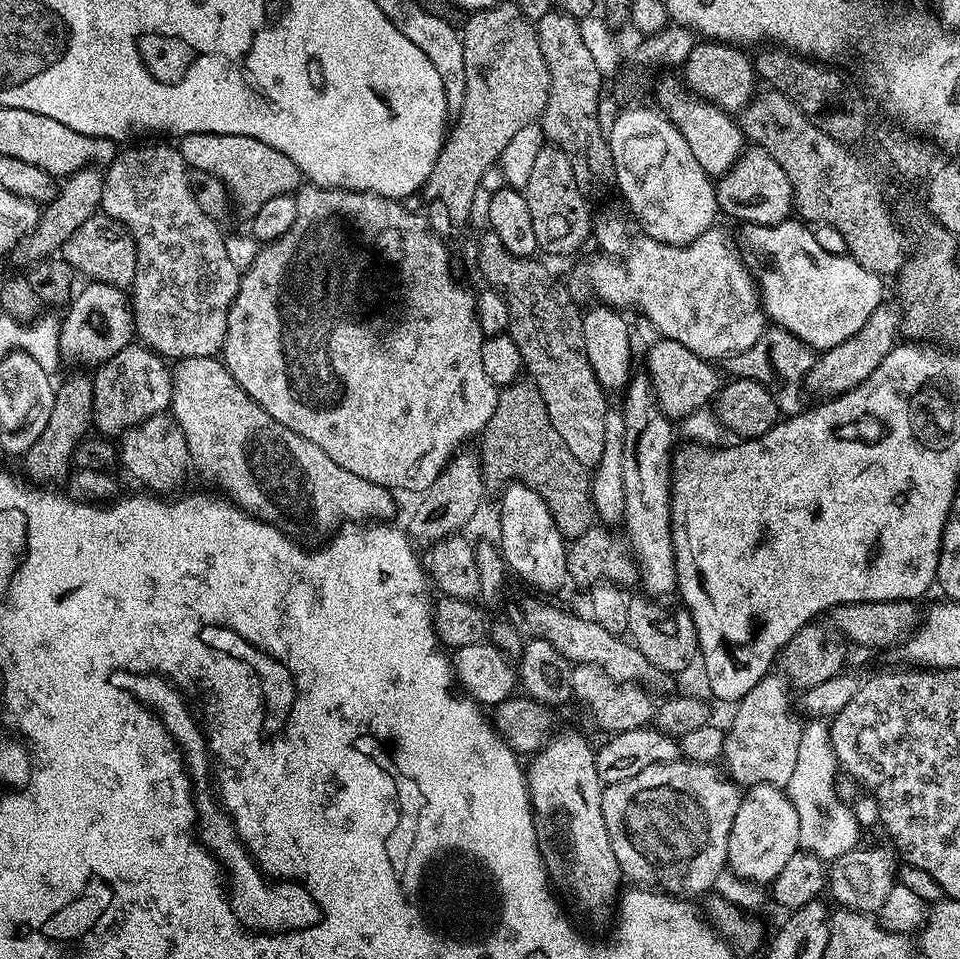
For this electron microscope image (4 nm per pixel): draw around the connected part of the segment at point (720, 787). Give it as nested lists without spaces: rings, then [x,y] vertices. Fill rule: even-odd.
[[[677,758],[665,764],[646,766],[646,770],[634,774],[634,778],[626,778],[626,782],[614,782],[607,785],[602,794],[602,818],[606,818],[606,830],[610,834],[610,846],[614,850],[614,858],[618,858],[621,873],[627,879],[629,876],[633,885],[659,890],[677,898],[697,898],[696,896],[701,895],[700,897],[703,897],[705,894],[711,893],[715,889],[716,880],[726,870],[730,830],[734,826],[734,818],[738,814],[741,795],[741,785],[733,782],[732,777],[721,771],[715,763],[699,764],[683,758]]]

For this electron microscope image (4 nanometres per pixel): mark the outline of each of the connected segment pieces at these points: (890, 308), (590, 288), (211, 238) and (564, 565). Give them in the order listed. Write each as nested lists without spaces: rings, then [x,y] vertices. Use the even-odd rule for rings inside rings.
[[[891,303],[880,304],[878,310],[874,310],[874,314],[870,314],[870,318],[866,318],[866,322],[862,325],[862,330],[858,330],[858,334],[846,338],[846,342],[842,342],[838,346],[823,349],[818,358],[813,359],[806,381],[807,391],[811,395],[813,392],[816,398],[838,397],[843,392],[854,390],[859,384],[866,382],[866,378],[870,378],[870,374],[874,374],[874,370],[878,370],[882,358],[886,358],[886,354],[890,354],[890,350],[896,347],[898,343],[896,332],[898,336],[901,331],[902,313],[895,303]]]
[[[713,226],[705,230],[698,238],[694,238],[694,242],[689,244],[663,244],[657,240],[652,240],[648,236],[641,235],[640,240],[633,239],[630,244],[630,251],[625,260],[616,260],[612,254],[598,254],[600,256],[592,256],[585,264],[580,264],[572,272],[572,280],[576,283],[576,288],[582,295],[597,296],[595,299],[601,304],[606,304],[610,308],[617,310],[625,310],[624,308],[633,308],[636,312],[641,312],[654,327],[657,328],[659,335],[666,339],[673,339],[674,342],[680,342],[686,349],[692,350],[694,354],[704,357],[705,360],[711,362],[723,361],[725,356],[733,356],[742,350],[750,350],[750,346],[754,346],[754,342],[758,342],[758,338],[762,338],[766,327],[766,317],[764,308],[760,304],[760,293],[756,290],[756,282],[748,273],[748,268],[744,265],[744,261],[737,249],[728,245],[728,240],[719,232],[719,227]]]
[[[140,144],[137,148],[126,149],[125,152],[124,149],[117,151],[112,163],[106,168],[104,193],[100,208],[103,215],[113,216],[118,222],[122,222],[129,228],[132,231],[132,237],[136,239],[136,250],[140,254],[140,261],[136,267],[136,277],[130,289],[130,300],[134,305],[134,332],[139,343],[172,362],[179,362],[191,356],[216,356],[224,347],[224,339],[228,329],[228,311],[240,289],[242,272],[230,262],[224,245],[225,233],[220,233],[221,225],[217,221],[211,220],[206,214],[206,210],[202,210],[202,206],[198,204],[198,198],[192,191],[190,169],[188,163],[182,158],[179,147],[172,145],[171,148],[168,144]]]
[[[513,482],[503,489],[504,492],[500,496],[500,540],[498,539],[498,547],[500,553],[504,556],[504,563],[506,565],[507,571],[512,572],[516,576],[521,576],[526,583],[530,584],[532,587],[537,588],[540,592],[556,592],[564,583],[569,583],[570,577],[568,575],[568,544],[564,539],[564,535],[558,530],[556,525],[556,520],[552,517],[552,511],[548,509],[548,504],[544,499],[537,494],[534,490],[530,490],[530,486],[519,482]]]

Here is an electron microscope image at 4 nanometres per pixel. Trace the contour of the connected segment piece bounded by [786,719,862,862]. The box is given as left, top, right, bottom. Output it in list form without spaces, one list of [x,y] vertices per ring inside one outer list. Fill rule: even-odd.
[[[809,719],[804,725],[802,742],[798,742],[798,762],[786,789],[798,814],[800,848],[812,852],[819,860],[831,862],[842,858],[861,843],[862,827],[855,820],[853,805],[840,797],[836,789],[838,761],[832,745],[832,729],[827,719]]]

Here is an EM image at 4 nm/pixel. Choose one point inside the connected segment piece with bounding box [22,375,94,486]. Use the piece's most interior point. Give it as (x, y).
(50, 459)

